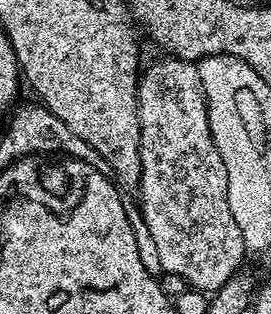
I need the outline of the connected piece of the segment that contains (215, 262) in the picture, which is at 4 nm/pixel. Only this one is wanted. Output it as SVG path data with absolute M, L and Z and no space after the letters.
M162 55L159 61L141 70L138 78L138 126L142 177L137 188L142 189L140 204L144 223L148 223L148 231L156 242L162 273L180 275L190 287L199 291L224 287L224 283L243 268L242 257L247 256L247 251L240 227L236 227L236 219L232 219L232 211L228 207L228 171L212 139L206 96L195 62Z

